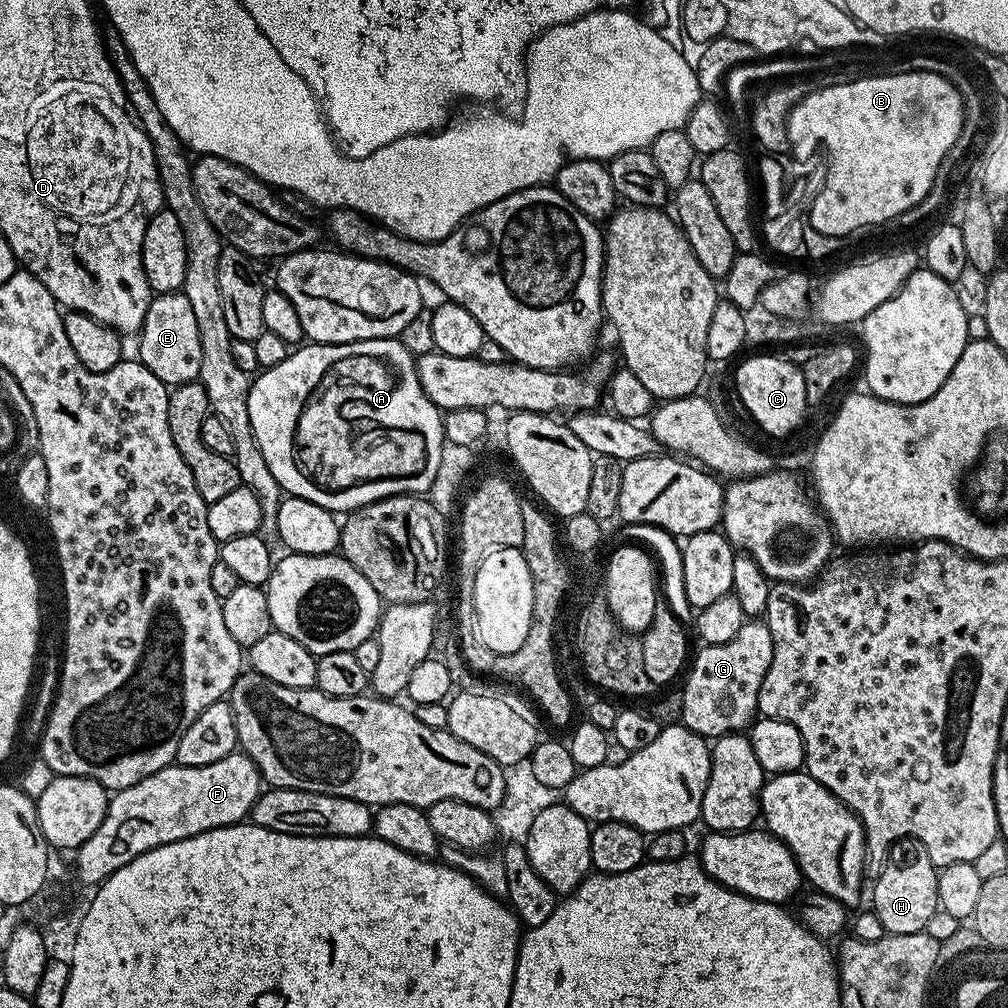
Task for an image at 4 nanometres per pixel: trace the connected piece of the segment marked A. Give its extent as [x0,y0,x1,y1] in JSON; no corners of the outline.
[249,338,444,514]

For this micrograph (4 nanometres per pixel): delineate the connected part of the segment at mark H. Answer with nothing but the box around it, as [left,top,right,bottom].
[870,838,940,934]

